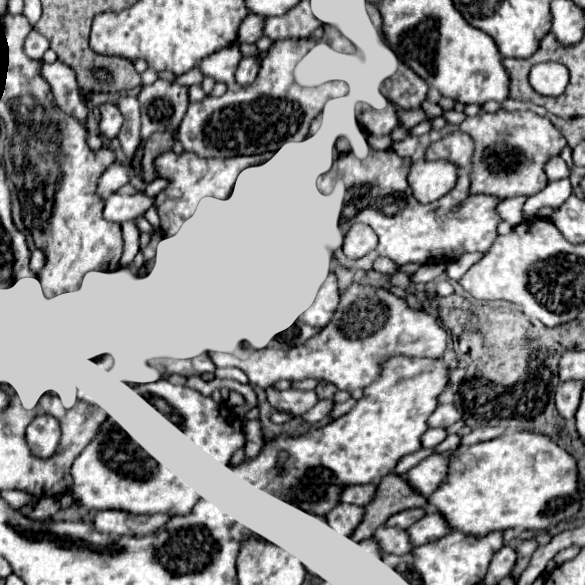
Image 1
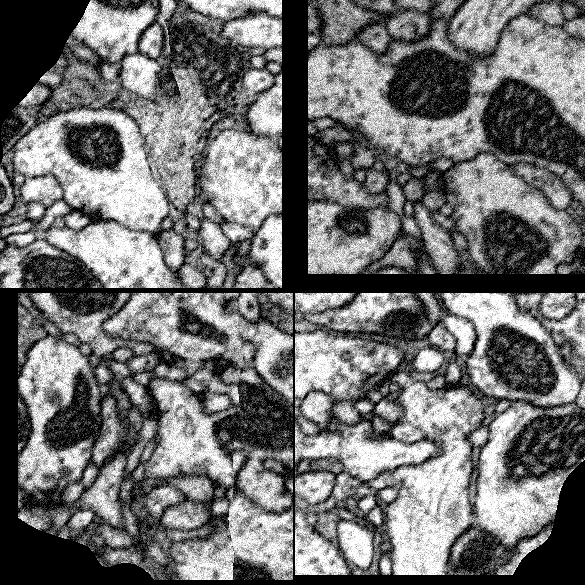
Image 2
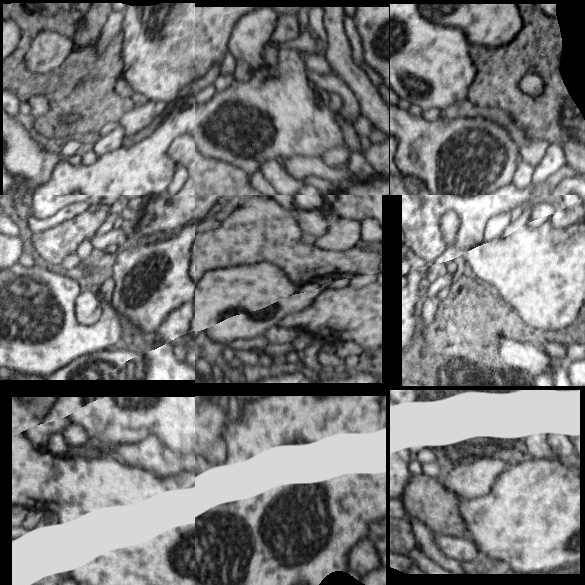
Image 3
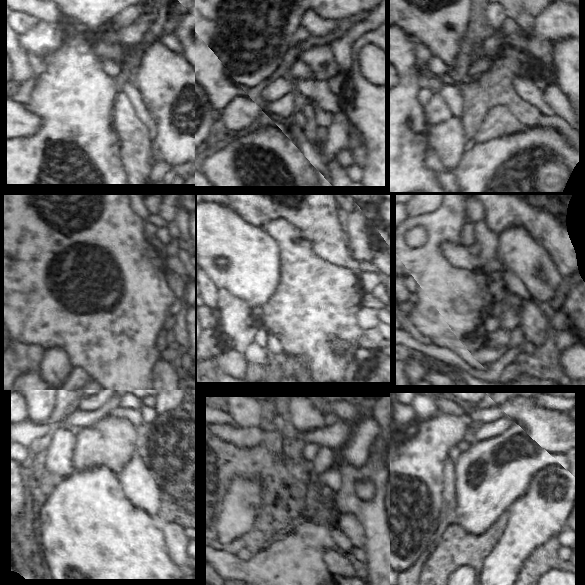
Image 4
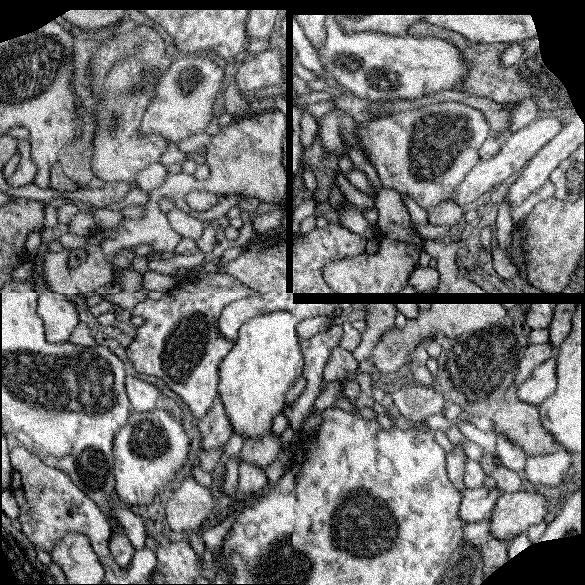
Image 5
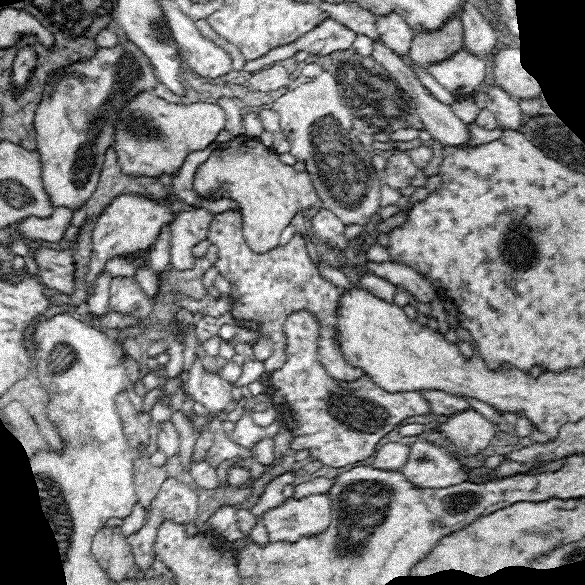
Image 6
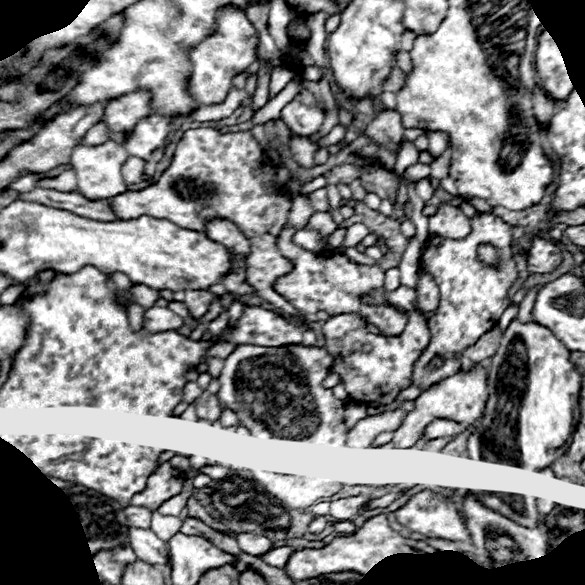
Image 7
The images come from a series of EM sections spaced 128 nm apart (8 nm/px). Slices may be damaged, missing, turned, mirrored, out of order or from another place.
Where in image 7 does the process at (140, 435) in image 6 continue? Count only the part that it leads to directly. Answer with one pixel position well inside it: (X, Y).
(440, 169)

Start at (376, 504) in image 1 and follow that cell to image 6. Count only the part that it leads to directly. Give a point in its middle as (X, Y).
(429, 45)

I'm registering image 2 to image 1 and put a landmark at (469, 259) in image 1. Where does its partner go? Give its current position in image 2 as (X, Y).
(141, 223)

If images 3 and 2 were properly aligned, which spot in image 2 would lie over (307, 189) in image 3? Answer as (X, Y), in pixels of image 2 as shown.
(228, 370)

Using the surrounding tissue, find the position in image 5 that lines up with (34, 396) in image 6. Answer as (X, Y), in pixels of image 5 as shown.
(152, 52)

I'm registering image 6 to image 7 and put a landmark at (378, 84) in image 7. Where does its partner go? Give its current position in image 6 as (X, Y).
(165, 463)

